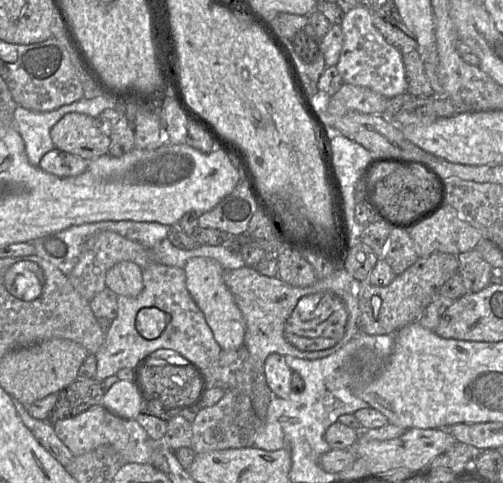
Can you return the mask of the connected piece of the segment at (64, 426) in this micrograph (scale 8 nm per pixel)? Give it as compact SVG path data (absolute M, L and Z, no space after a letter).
M94 405L77 416L62 419L52 424L56 435L74 456L85 454L102 445L111 445L121 453L125 462L152 464L151 438L148 433L135 419L122 418L106 409L103 405Z

